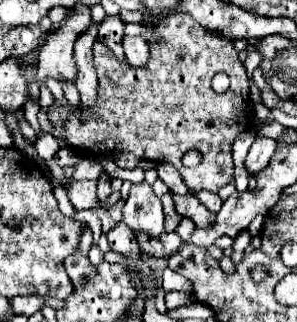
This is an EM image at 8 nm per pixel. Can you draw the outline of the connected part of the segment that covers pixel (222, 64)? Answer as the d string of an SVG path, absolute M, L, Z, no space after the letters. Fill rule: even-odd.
M199 31L199 35L203 37L181 43L157 41L157 45L149 47L151 55L143 67L131 67L127 61L119 61L105 45L95 41L93 55L99 75L97 105L93 109L61 107L57 103L49 107L67 113L65 121L57 121L57 125L69 129L65 141L79 137L87 151L93 149L93 157L115 159L117 151L125 149L141 159L171 163L193 193L201 189L217 193L231 183L235 175L231 145L241 133L253 127L247 73L231 41L211 37L207 31ZM221 71L231 79L231 87L223 95L211 91L211 79ZM191 149L201 153L201 163L195 169L183 165L183 157Z

